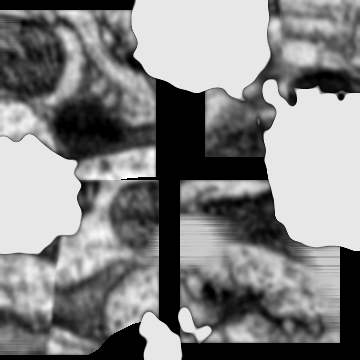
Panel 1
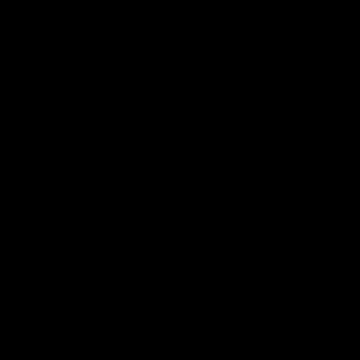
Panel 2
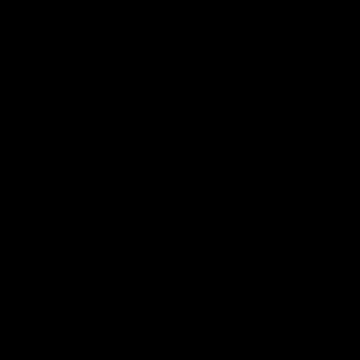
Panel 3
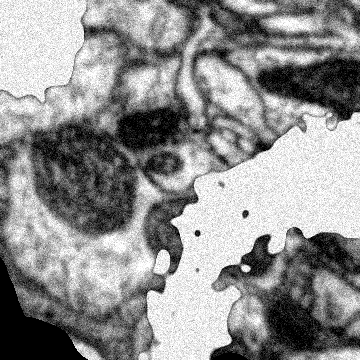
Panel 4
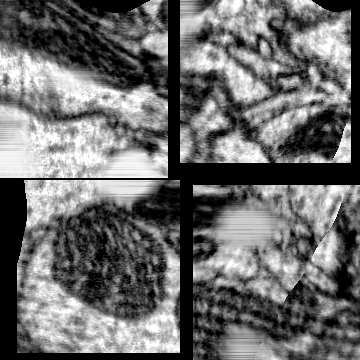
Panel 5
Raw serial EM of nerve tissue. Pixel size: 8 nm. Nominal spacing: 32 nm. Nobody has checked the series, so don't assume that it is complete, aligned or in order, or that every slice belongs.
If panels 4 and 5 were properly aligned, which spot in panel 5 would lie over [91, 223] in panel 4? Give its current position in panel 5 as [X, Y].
[121, 305]

